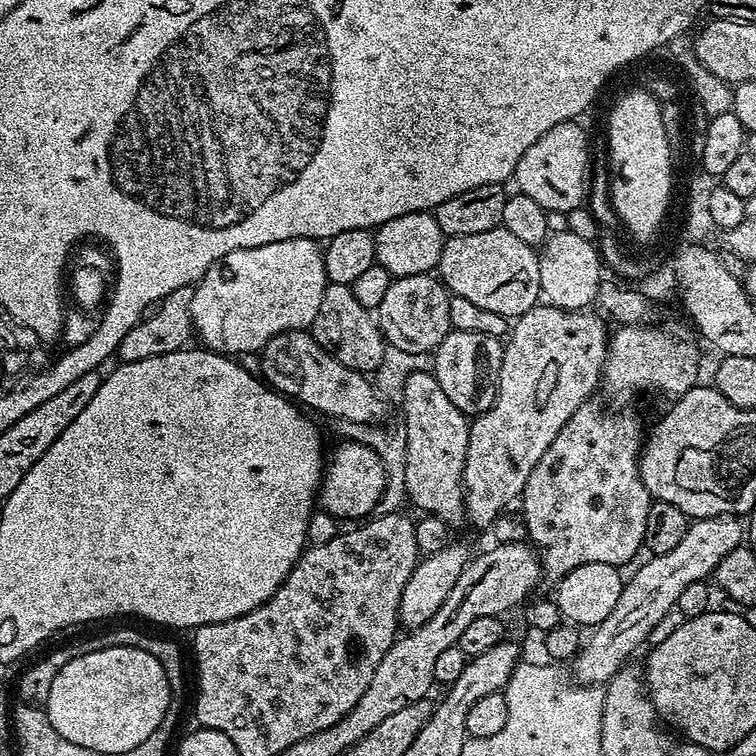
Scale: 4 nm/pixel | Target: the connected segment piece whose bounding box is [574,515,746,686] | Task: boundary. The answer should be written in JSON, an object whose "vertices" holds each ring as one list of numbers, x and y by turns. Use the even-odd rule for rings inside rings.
{"vertices":[[732,515,711,516,691,521,686,535,667,554,648,558,632,576,625,579,622,598,614,606,610,618,596,625,592,636,583,641,576,653,574,676,581,685,603,686,615,672,629,663,632,651,675,609,678,597,686,587,707,579,730,551,741,547,746,538,743,521]]}

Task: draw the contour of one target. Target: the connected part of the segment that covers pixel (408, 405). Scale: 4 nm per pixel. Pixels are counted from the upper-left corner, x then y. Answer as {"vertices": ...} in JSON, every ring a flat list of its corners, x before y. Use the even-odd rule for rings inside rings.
{"vertices":[[423,370,406,378,402,403,406,436,407,499,416,503,421,513,442,518,450,526,465,523,464,467,468,445,469,417,464,415,438,386,435,375]]}

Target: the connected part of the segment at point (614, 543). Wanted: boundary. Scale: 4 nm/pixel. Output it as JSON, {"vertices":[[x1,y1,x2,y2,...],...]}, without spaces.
{"vertices":[[595,402,582,405,558,430,558,438,546,446,546,454,538,458,538,466,530,470,522,493,522,515,528,527,528,540,540,558,543,575,559,582,570,570,590,562,606,562,625,566,644,548,646,514,653,499,640,477,642,445,645,429,640,429,636,416,603,416]]}

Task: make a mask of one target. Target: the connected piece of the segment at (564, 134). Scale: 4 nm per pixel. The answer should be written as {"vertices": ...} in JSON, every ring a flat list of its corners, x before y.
{"vertices":[[567,120,554,130,546,130,518,162,514,173,514,184,517,184,523,195,534,198,545,212,566,212,581,207,585,203,584,195,588,192,588,171,592,160,588,157,588,136,576,120]]}

